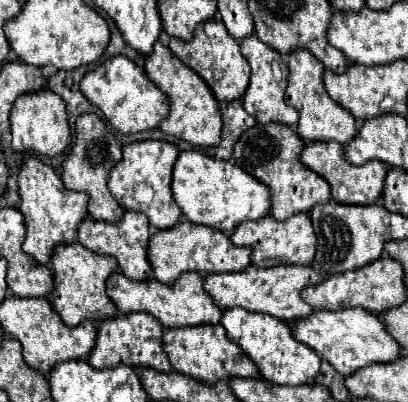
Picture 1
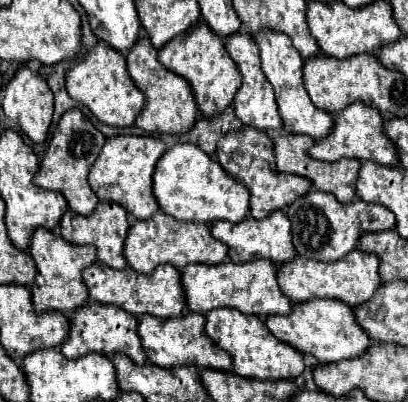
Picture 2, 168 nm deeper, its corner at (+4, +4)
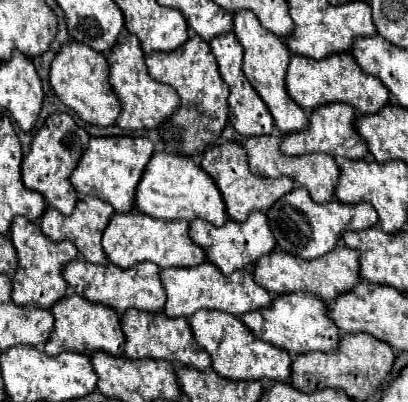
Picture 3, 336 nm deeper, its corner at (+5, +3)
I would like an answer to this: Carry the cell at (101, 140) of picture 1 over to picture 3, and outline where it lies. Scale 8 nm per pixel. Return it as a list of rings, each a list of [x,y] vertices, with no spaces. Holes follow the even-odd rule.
[[[53,114],[47,118],[43,128],[35,134],[35,138],[31,142],[31,150],[21,164],[23,184],[29,190],[41,192],[45,196],[47,204],[57,208],[65,216],[69,216],[69,212],[75,210],[77,200],[79,200],[77,190],[73,188],[69,176],[77,168],[77,162],[81,160],[85,148],[89,146],[89,140],[91,140],[89,132],[85,128],[77,126],[69,114]]]

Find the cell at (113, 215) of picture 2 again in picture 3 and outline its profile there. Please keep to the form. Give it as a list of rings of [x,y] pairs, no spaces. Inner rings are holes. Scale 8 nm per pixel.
[[[85,196],[85,198],[79,200],[77,208],[69,216],[57,212],[55,208],[47,208],[45,216],[41,218],[41,230],[53,242],[71,240],[79,248],[79,252],[85,256],[85,260],[89,260],[93,264],[109,264],[109,258],[107,258],[107,254],[105,254],[105,250],[101,246],[101,236],[103,236],[103,230],[107,228],[113,214],[115,214],[115,210],[109,204],[105,204],[105,202],[101,202],[101,200],[93,198],[93,196]]]

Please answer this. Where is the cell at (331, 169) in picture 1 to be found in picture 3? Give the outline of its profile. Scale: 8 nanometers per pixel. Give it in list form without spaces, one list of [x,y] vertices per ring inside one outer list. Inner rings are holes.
[[[273,134],[273,136],[255,136],[245,140],[245,150],[249,152],[249,170],[255,176],[265,176],[265,178],[279,178],[279,176],[287,176],[291,180],[295,180],[299,186],[307,188],[309,194],[313,196],[313,200],[325,204],[335,200],[335,186],[339,182],[341,170],[337,168],[337,162],[333,156],[329,154],[309,154],[309,156],[285,156],[281,154],[279,146],[281,146],[281,136]]]

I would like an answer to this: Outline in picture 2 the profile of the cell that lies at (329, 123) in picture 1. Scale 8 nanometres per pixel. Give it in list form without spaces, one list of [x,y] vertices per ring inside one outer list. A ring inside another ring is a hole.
[[[268,27],[264,31],[254,33],[252,37],[254,37],[254,43],[260,49],[262,73],[274,89],[278,111],[280,111],[280,117],[282,117],[282,127],[288,133],[300,133],[300,135],[308,135],[312,139],[326,137],[330,133],[330,127],[332,127],[332,115],[314,107],[310,97],[306,95],[304,81],[302,81],[302,65],[304,63],[302,63],[302,57],[298,55],[298,51],[292,47],[292,41],[286,35],[276,33]]]

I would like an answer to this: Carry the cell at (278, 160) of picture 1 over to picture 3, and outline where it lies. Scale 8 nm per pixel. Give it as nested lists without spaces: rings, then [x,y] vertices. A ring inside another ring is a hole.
[[[223,142],[223,144],[217,144],[217,146],[209,146],[203,154],[201,166],[217,182],[217,186],[223,194],[229,218],[243,222],[243,220],[247,220],[249,212],[253,212],[253,210],[269,210],[271,204],[275,204],[283,194],[293,190],[295,182],[291,178],[285,178],[285,176],[277,178],[277,180],[253,176],[251,170],[249,170],[247,150],[241,148],[241,146],[243,146],[241,142]]]

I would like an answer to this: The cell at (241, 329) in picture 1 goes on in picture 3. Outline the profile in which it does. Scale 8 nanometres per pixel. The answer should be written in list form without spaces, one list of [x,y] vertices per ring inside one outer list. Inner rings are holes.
[[[195,312],[189,318],[193,336],[201,348],[205,348],[213,360],[213,368],[219,376],[225,376],[229,380],[275,380],[275,382],[285,382],[291,378],[291,356],[281,350],[271,346],[269,342],[257,340],[245,324],[229,316],[225,312]]]

